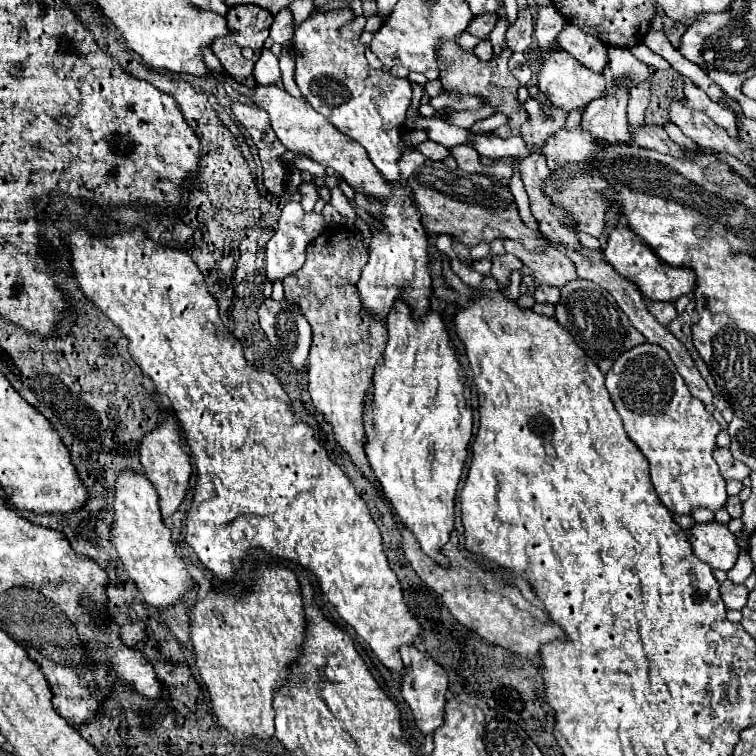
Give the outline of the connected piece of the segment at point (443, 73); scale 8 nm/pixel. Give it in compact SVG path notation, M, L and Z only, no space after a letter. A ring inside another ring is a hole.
M440 39L436 43L436 59L438 59L440 81L442 81L444 89L448 89L452 93L460 93L460 95L482 95L488 103L496 105L498 111L502 111L510 117L508 125L512 129L518 129L526 119L526 111L520 109L518 99L516 99L516 91L518 91L520 83L508 69L510 57L512 57L512 51L502 49L500 55L496 55L488 61L482 61L474 55L474 51L464 51L456 39Z

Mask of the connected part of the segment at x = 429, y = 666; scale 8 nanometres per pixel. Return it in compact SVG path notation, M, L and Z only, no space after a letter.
M402 645L400 657L404 661L404 673L402 673L402 685L400 693L404 701L410 705L418 729L426 735L432 733L436 727L440 727L444 717L444 703L446 703L446 691L448 691L448 677L446 671L426 653L418 651L414 645Z

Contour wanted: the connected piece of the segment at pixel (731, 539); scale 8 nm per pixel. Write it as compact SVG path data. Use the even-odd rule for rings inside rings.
M718 521L694 523L690 529L690 543L694 547L694 555L712 569L730 571L740 553L734 533Z

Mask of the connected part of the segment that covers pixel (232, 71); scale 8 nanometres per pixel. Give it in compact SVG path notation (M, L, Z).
M236 5L236 7L228 9L226 21L228 21L228 35L220 37L220 39L214 39L212 51L220 59L226 73L232 75L232 79L236 79L238 83L254 83L252 67L254 67L256 59L244 59L242 49L250 47L256 53L256 57L260 55L260 49L262 49L262 45L268 37L268 27L272 23L272 13L268 13L266 9L262 9L258 5Z

